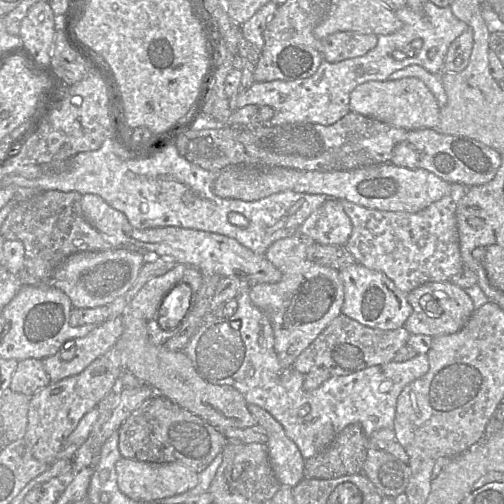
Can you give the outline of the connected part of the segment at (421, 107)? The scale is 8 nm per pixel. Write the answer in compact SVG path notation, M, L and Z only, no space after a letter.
M418 78L368 81L358 85L350 94L350 111L405 130L437 129L440 110L435 96Z

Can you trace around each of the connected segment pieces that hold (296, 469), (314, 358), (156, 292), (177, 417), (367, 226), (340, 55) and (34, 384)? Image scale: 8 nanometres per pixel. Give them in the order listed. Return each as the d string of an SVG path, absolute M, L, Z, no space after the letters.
M247 404L247 407L267 432L268 458L276 478L281 485L294 487L305 477L305 459L298 446L269 412L255 404Z
M341 313L296 358L293 368L303 375L317 367L326 368L331 376L345 376L364 368L393 360L396 352L407 344L410 332L404 327L381 330L365 326Z
M177 263L161 276L147 281L130 302L131 312L145 320L153 318L168 291L180 281L187 265Z
M155 393L145 400L118 429L122 457L153 463L178 463L199 473L221 453L229 440L202 418Z
M452 183L451 192L448 195L415 213L369 209L347 200L340 200L352 223L352 233L345 246L357 263L384 273L405 294L425 283L449 281L463 265L456 209L466 190L467 186Z
M339 31L321 39L324 60L337 63L363 56L376 47L378 36L354 31Z
M43 359L19 360L9 384L9 390L28 397L46 387L51 381L44 369Z

